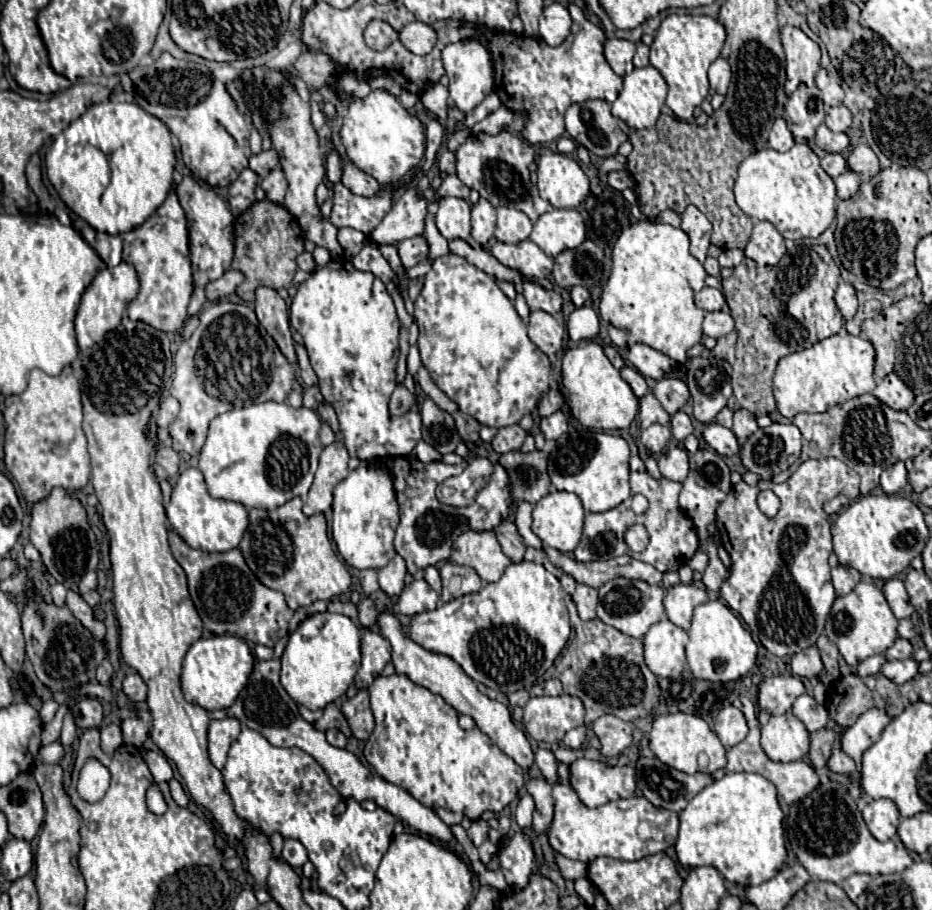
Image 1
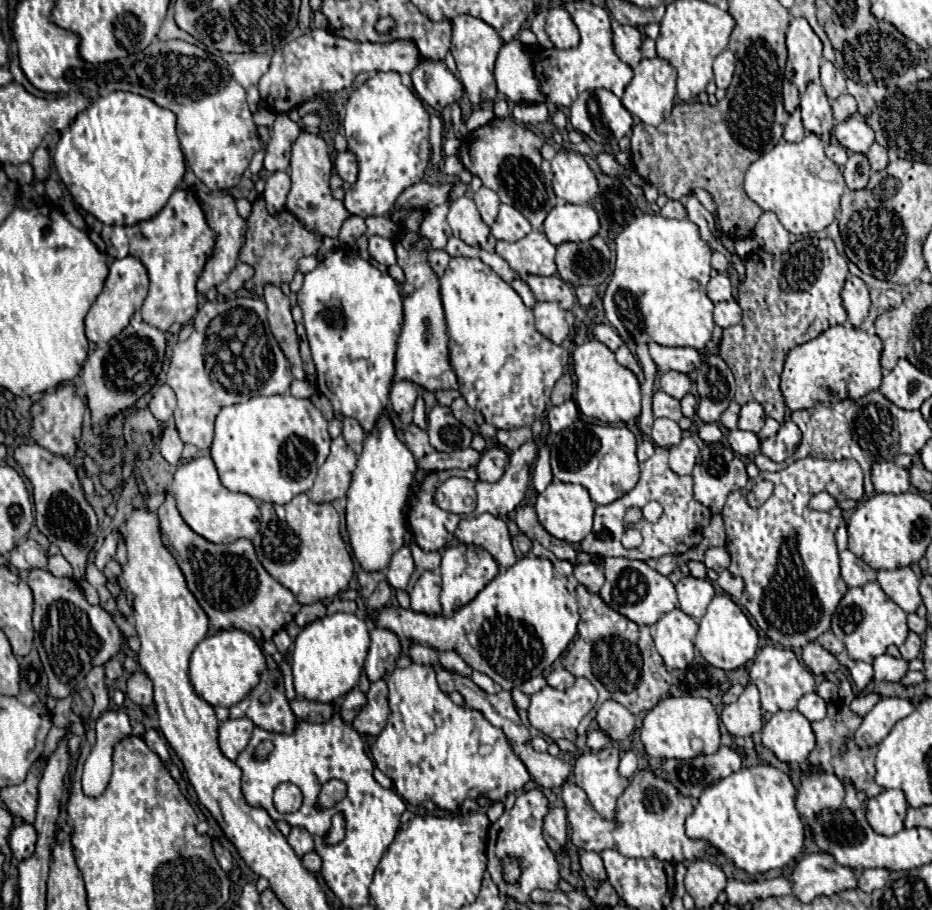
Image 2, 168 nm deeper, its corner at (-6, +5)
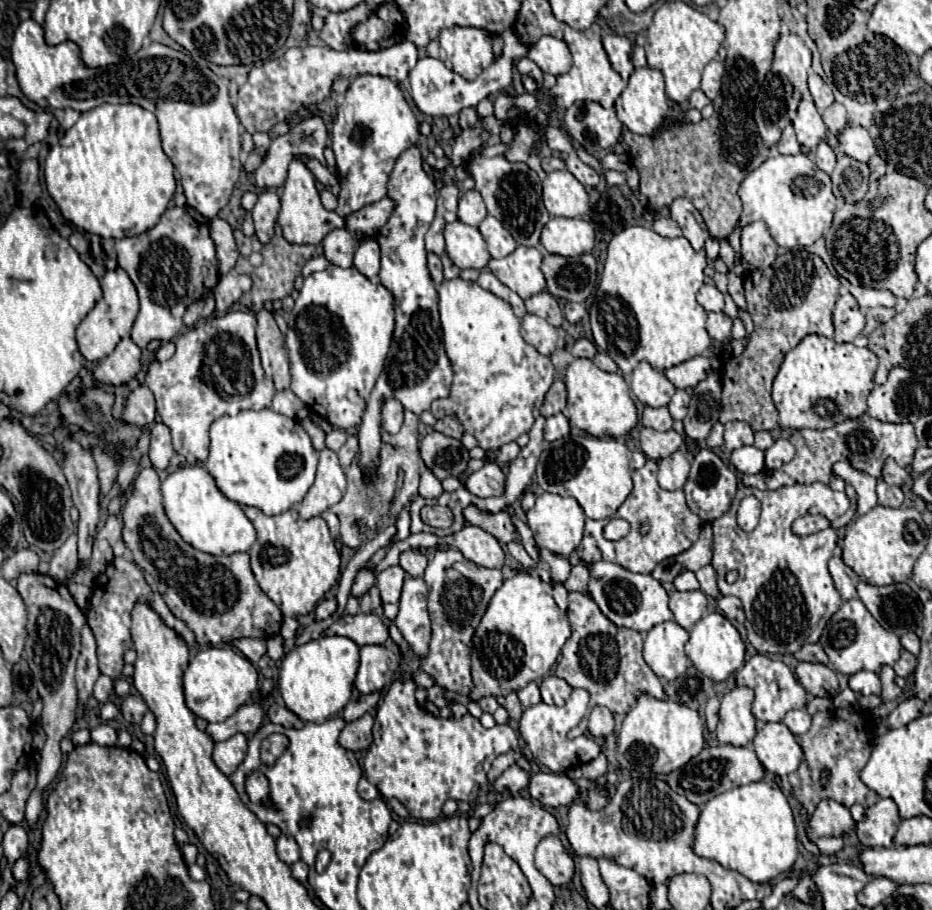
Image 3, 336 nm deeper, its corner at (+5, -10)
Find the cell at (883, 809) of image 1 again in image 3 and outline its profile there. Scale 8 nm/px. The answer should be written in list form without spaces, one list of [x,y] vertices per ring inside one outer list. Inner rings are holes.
[[[879,799],[857,823],[857,839],[865,847],[891,847],[901,817],[893,799]]]

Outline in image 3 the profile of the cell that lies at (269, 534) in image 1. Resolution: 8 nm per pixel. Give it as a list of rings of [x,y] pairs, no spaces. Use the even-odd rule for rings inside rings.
[[[245,507],[245,515],[257,531],[257,541],[249,549],[253,575],[263,593],[279,605],[283,617],[307,615],[339,579],[339,551],[321,517],[301,519],[295,509],[269,517],[255,507]]]

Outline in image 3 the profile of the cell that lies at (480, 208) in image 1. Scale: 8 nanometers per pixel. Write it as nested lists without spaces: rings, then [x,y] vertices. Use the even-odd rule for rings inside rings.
[[[477,191],[463,193],[463,197],[459,199],[459,211],[457,211],[459,221],[471,227],[477,227],[485,219],[485,215],[487,215],[487,209],[481,195]]]

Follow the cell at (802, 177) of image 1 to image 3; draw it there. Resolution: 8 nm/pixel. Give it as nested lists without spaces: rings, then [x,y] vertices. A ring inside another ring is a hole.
[[[803,153],[777,155],[763,161],[743,179],[739,197],[743,201],[739,225],[745,227],[755,221],[765,221],[773,241],[785,249],[813,245],[833,221],[835,196],[831,193],[831,179]]]

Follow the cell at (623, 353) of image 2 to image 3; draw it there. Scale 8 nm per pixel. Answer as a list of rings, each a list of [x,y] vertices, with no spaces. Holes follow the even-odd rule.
[[[599,351],[593,361],[595,361],[595,365],[597,365],[599,369],[603,369],[603,371],[607,371],[607,373],[617,373],[617,371],[619,371],[619,367],[615,365],[615,361],[613,361],[609,355],[605,355],[603,351]]]

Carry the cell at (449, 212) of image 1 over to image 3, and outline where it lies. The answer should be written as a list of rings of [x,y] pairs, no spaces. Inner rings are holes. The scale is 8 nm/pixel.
[[[461,221],[449,223],[445,227],[445,245],[447,255],[459,269],[483,269],[491,259],[487,245],[477,227],[469,227]]]

